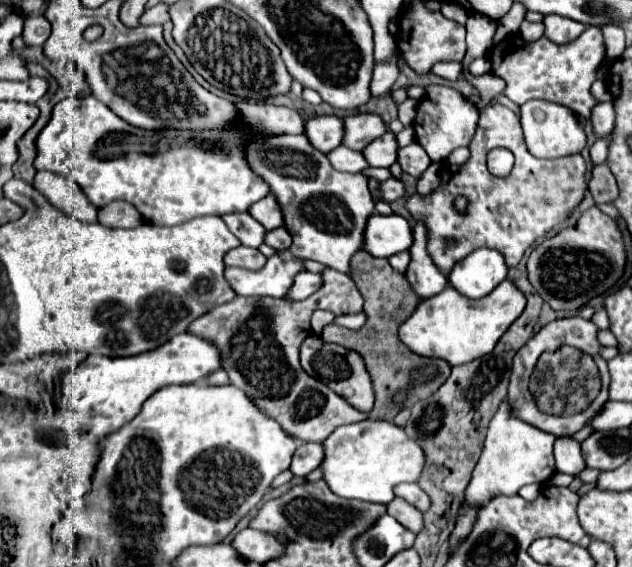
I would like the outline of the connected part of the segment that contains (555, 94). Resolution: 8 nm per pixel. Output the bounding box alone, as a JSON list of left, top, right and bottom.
[487,27,605,119]

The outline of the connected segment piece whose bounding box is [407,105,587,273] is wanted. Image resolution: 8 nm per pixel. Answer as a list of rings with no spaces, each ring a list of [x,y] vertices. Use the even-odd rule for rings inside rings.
[[[487,105],[481,111],[469,151],[471,159],[465,165],[445,165],[439,189],[427,197],[421,197],[419,193],[411,195],[407,199],[407,209],[411,211],[415,221],[425,221],[429,231],[427,249],[435,265],[439,269],[445,269],[445,273],[449,273],[457,261],[479,247],[501,251],[503,255],[507,255],[507,265],[515,267],[537,237],[543,237],[555,225],[563,223],[583,201],[583,195],[587,191],[587,165],[581,155],[551,161],[533,157],[523,141],[519,115],[503,105]],[[495,147],[505,147],[515,155],[515,167],[507,177],[495,177],[487,171],[485,157],[489,149]],[[459,195],[465,195],[469,199],[467,213],[463,215],[453,207],[453,201]],[[447,241],[455,241],[455,245],[447,245]]]

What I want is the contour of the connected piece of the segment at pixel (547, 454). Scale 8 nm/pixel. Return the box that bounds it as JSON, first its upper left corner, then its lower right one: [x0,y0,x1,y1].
[465,401,555,505]

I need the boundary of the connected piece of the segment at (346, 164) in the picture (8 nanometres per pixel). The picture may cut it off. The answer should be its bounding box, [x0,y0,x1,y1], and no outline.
[329,145,369,173]

